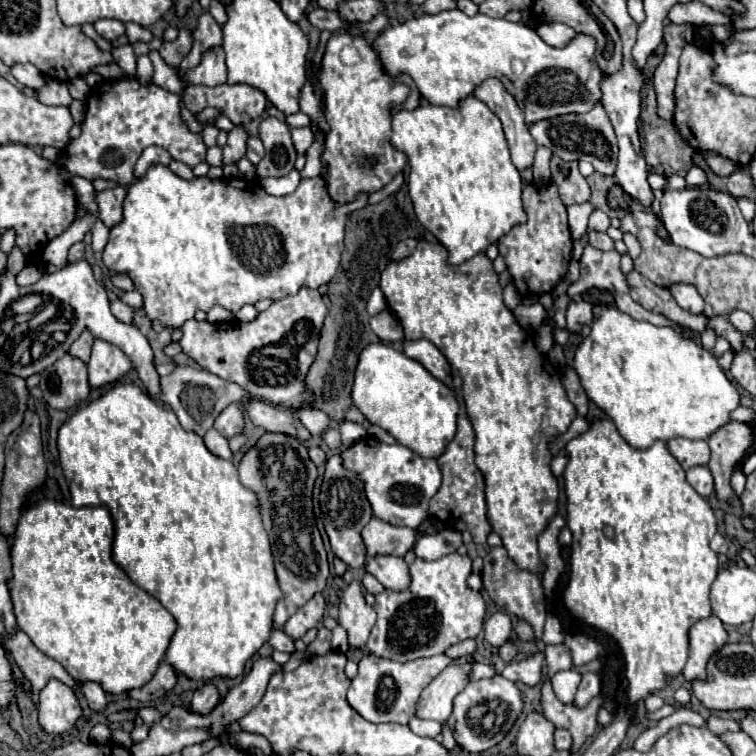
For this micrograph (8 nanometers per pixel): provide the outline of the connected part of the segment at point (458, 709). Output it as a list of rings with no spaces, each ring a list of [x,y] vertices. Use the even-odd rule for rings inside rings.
[[[495,676],[495,678],[487,678],[487,680],[477,680],[477,682],[469,682],[467,688],[455,696],[453,700],[453,714],[447,720],[447,726],[453,730],[455,742],[469,754],[481,754],[489,748],[493,748],[495,744],[499,744],[505,734],[511,730],[513,722],[517,720],[517,716],[523,710],[523,700],[521,700],[521,692],[517,690],[517,686],[503,678],[503,676]],[[483,704],[483,728],[473,728],[471,726],[471,716],[469,712]]]

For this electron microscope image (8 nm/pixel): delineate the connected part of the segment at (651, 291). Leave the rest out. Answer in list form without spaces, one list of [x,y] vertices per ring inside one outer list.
[[[631,270],[631,272],[627,274],[627,284],[629,284],[631,298],[633,298],[635,302],[639,302],[645,310],[663,314],[663,316],[667,316],[669,320],[673,320],[673,322],[677,322],[677,324],[681,324],[681,326],[685,326],[685,328],[691,328],[691,330],[695,330],[695,332],[703,332],[703,330],[705,330],[707,316],[705,316],[705,314],[689,314],[689,312],[685,312],[683,308],[679,308],[667,288],[655,286],[653,282],[645,280],[645,278],[643,278],[639,272],[635,272],[635,270]]]

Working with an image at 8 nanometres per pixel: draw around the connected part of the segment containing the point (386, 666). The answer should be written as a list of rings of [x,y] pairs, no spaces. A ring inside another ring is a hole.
[[[365,654],[359,660],[359,672],[347,690],[347,702],[353,710],[357,710],[367,722],[381,724],[381,722],[397,722],[407,724],[415,716],[415,706],[425,690],[425,686],[449,664],[455,660],[447,658],[445,654],[431,656],[431,658],[417,658],[411,662],[393,662],[383,660],[373,654]]]

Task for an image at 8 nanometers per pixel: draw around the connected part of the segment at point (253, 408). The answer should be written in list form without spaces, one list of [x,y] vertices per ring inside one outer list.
[[[249,400],[245,404],[245,410],[247,410],[251,422],[255,426],[265,428],[267,432],[281,432],[281,434],[287,434],[287,436],[295,436],[301,442],[311,438],[309,430],[293,414],[289,414],[281,408],[273,408],[271,404],[265,404],[265,402],[259,402],[259,400]]]

